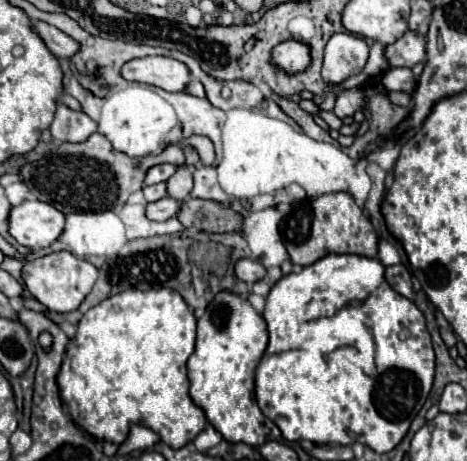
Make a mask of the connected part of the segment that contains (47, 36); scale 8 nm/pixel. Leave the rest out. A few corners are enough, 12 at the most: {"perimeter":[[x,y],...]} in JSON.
{"perimeter":[[34,21],[32,29],[56,57],[72,57],[78,43],[60,29]]}

